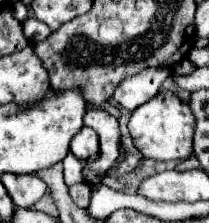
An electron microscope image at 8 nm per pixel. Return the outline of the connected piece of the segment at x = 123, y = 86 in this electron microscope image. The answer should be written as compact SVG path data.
M148 67L148 69L140 71L140 75L134 75L132 79L124 79L124 83L120 83L120 87L116 87L112 97L124 109L134 111L136 107L150 101L158 93L162 81L168 75L170 75L170 71L166 67Z

